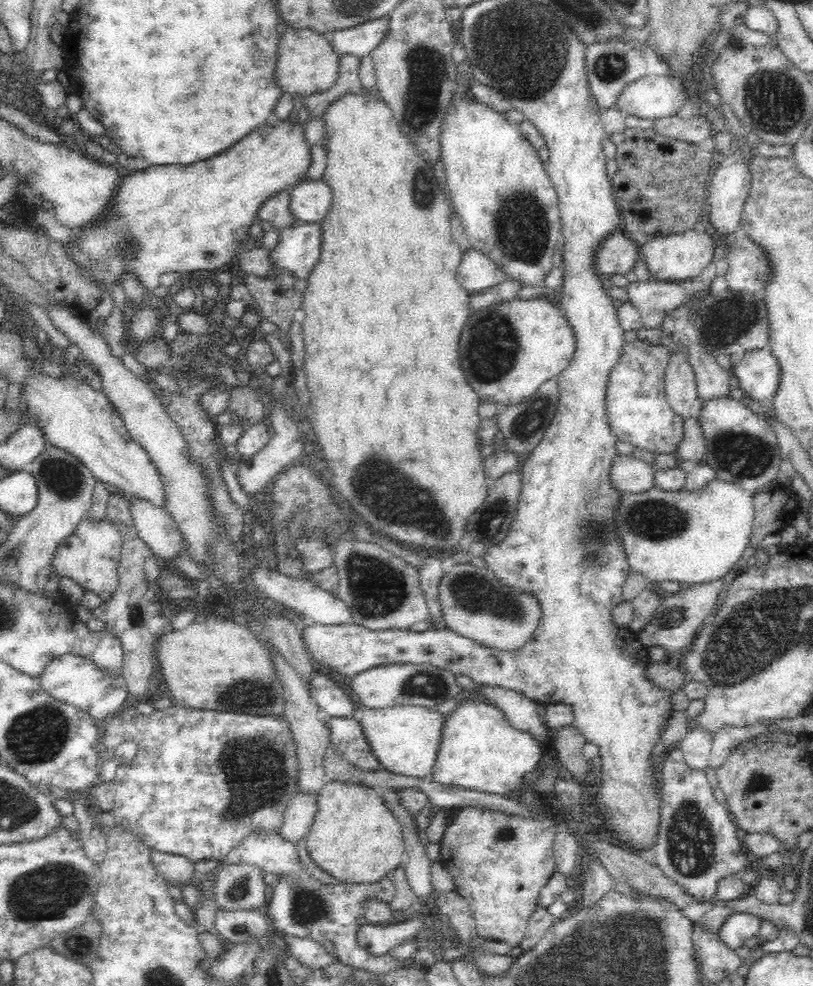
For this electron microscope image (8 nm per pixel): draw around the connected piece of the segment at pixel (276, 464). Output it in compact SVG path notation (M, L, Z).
M281 400L273 402L272 414L267 416L267 422L274 432L272 440L260 452L249 457L238 458L235 461L235 475L238 484L247 496L256 496L264 492L268 486L273 484L282 468L298 460L304 452L304 440L301 439L295 423L287 415L285 404Z

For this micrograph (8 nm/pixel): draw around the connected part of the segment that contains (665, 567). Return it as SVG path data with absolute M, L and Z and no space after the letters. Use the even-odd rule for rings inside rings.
M716 478L699 489L680 489L672 492L656 486L642 493L625 493L624 500L619 508L620 510L616 510L616 525L618 525L620 537L624 537L626 556L628 557L630 569L644 573L644 576L646 576L646 579L650 582L659 584L665 580L678 581L682 586L718 582L738 564L738 560L742 558L744 550L751 544L750 538L752 537L752 528L754 524L753 494L742 490L737 484L726 482L722 479Z

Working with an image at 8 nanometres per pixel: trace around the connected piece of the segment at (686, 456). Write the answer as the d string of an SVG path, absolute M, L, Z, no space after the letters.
M698 403L694 407L692 414L684 419L682 442L680 442L680 446L676 448L675 453L680 460L703 462L706 452L708 452L702 423L700 423L700 410L702 410L702 404Z

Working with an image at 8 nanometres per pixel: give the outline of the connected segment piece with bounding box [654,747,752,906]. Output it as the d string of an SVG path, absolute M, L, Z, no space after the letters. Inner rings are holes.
M675 747L660 772L662 811L654 850L662 874L700 904L713 906L721 881L752 868L752 854L743 844L742 832L727 807L714 797L705 770L695 770Z

